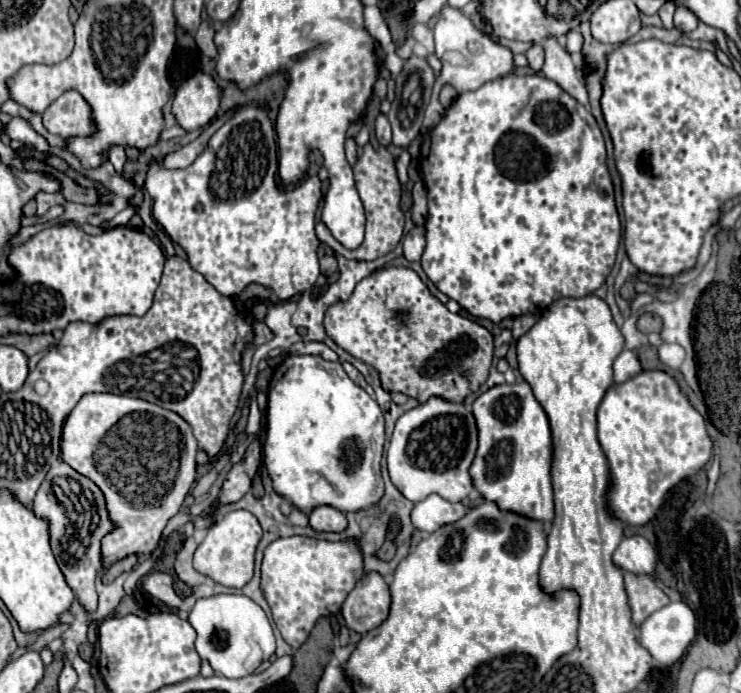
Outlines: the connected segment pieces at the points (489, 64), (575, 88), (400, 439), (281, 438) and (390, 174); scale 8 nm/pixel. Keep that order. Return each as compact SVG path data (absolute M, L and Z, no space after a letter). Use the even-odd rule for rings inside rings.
M448 5L442 9L440 19L434 27L434 39L438 45L436 57L442 61L442 71L436 77L436 85L452 85L458 93L464 93L478 89L486 81L514 73L514 53L502 43L492 41L470 21L470 17L458 9L452 9Z
M548 37L544 41L544 53L546 53L546 59L544 59L542 75L556 81L568 95L572 95L576 101L588 107L588 93L576 73L570 53L558 43L556 37Z
M432 397L406 411L394 427L388 447L388 473L394 487L412 503L438 493L448 501L464 501L472 491L468 467L478 447L478 431L472 411L464 403L448 403Z
M286 355L272 377L272 387L268 391L264 441L264 465L278 495L290 497L302 511L310 511L318 505L332 505L346 513L378 503L384 493L384 483L380 477L384 439L382 409L344 373L338 361L330 363L316 355Z
M366 145L360 151L358 163L354 165L354 179L356 179L356 187L358 187L358 193L360 193L360 199L362 199L364 211L366 211L366 239L364 239L364 243L358 249L348 251L332 239L330 231L324 225L316 227L316 235L320 237L320 243L328 243L338 255L342 255L346 259L372 261L372 259L378 259L380 255L392 251L396 247L396 243L400 243L402 233L404 233L404 215L400 211L402 185L396 175L394 157L384 147L380 147L380 151L374 151L370 145Z

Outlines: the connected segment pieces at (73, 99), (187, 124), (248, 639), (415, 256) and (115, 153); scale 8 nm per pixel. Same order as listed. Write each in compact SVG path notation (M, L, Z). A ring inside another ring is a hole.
M66 91L64 95L60 95L56 107L58 119L44 119L44 127L52 135L70 139L96 133L96 123L92 123L92 107L84 103L84 97L78 91Z
M196 73L178 87L172 101L172 113L182 129L196 131L216 117L218 105L220 91L216 81L206 73Z
M212 595L196 601L188 615L188 623L196 629L196 651L200 659L208 661L214 673L224 677L246 677L258 669L258 665L270 659L276 651L272 625L266 613L244 595ZM214 631L226 641L222 649L214 643Z
M414 227L406 237L404 237L404 257L408 261L420 261L424 253L424 227Z
M112 145L110 149L108 149L108 159L110 159L110 163L114 165L114 169L118 171L118 173L122 173L122 165L126 163L126 153L124 153L124 147L120 147L120 145Z

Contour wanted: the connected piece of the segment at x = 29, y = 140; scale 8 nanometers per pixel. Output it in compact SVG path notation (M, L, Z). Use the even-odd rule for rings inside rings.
M12 119L10 123L6 123L2 127L2 131L10 137L10 139L18 139L18 141L24 141L26 145L38 149L38 151L46 151L48 149L48 143L34 133L34 129L24 121L24 119Z

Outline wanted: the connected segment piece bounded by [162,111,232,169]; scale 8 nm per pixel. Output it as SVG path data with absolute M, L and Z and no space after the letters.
M228 111L222 119L214 121L210 127L206 127L206 129L200 133L200 137L196 137L196 139L190 141L188 145L180 147L180 149L174 151L174 153L168 153L168 155L164 157L164 161L162 161L162 165L164 165L166 169L184 169L184 167L188 167L188 165L202 153L202 149L206 147L208 139L212 137L212 133L214 133L230 115L232 115L232 111Z

